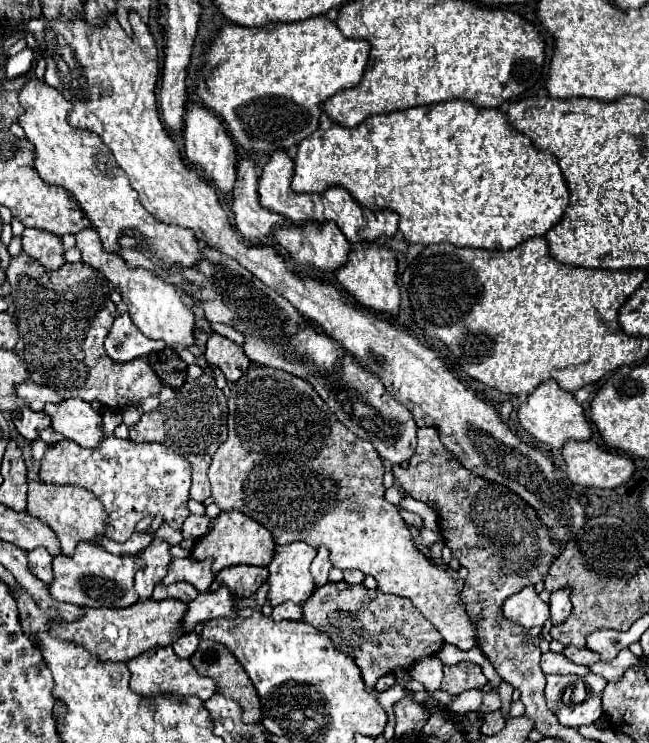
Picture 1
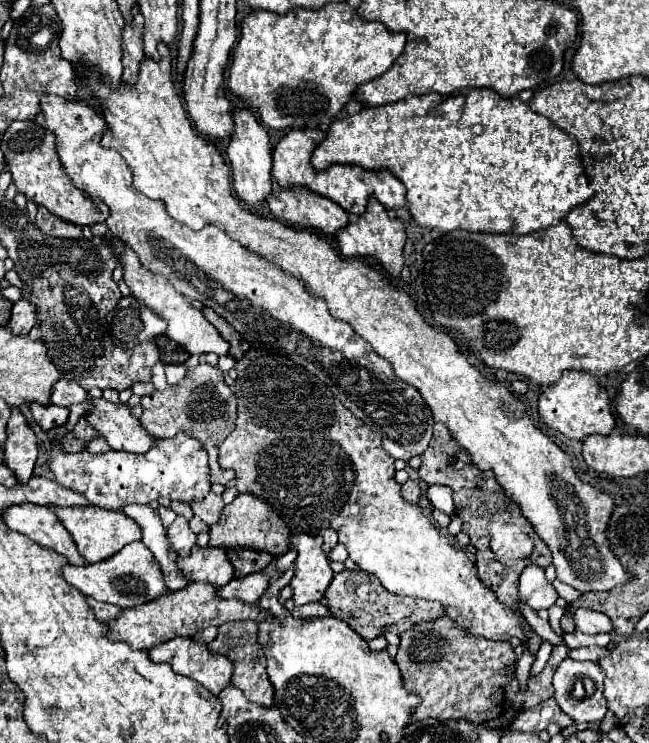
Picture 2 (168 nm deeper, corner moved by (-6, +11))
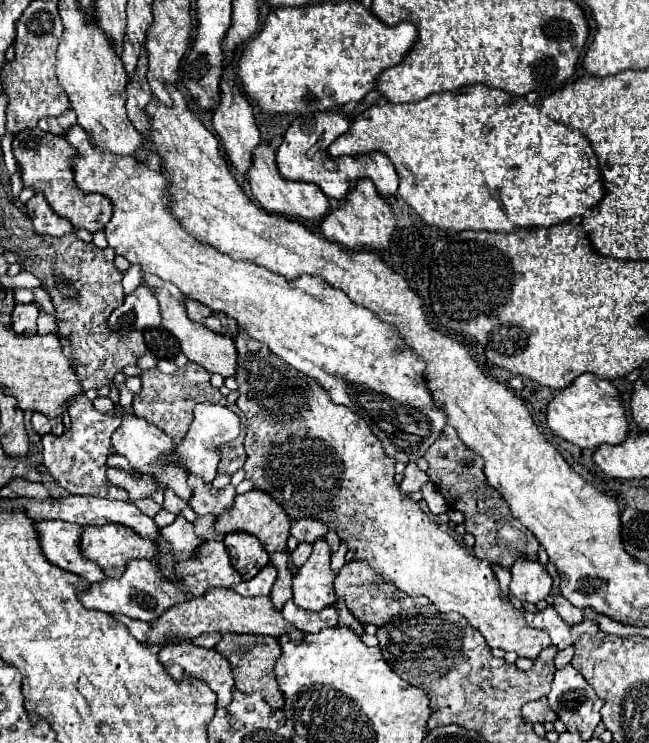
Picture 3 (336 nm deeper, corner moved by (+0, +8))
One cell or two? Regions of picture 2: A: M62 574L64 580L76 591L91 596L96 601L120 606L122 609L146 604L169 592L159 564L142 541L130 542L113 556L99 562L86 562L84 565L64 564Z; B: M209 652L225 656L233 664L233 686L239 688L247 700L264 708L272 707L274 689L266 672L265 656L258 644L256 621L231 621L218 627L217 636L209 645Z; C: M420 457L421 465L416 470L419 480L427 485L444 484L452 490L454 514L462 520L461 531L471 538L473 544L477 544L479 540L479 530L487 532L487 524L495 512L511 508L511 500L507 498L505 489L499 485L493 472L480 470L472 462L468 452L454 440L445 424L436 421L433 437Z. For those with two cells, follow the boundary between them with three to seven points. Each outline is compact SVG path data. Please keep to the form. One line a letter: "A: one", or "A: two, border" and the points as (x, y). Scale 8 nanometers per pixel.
A: one
B: one
C: one

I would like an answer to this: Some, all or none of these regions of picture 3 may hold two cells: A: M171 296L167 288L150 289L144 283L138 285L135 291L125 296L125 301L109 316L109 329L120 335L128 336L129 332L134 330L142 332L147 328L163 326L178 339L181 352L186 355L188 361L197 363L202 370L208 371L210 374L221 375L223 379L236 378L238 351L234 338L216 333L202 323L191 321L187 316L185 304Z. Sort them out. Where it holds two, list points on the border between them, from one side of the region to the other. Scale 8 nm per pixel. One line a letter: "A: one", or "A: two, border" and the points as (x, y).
A: two, border (152, 289), (158, 302), (162, 325)

